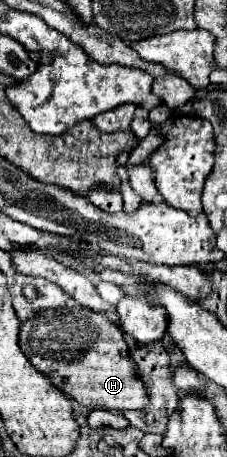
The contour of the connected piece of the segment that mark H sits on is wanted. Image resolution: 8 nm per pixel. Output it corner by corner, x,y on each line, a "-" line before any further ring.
73,300
65,308
41,310
23,322
19,346
35,368
45,372
63,394
85,408
123,412
145,410
151,402
139,368
131,360
123,330
105,314
91,312

